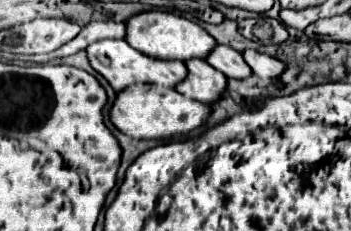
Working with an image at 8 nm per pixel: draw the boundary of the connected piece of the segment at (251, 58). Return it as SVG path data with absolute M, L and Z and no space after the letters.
M256 49L242 51L242 57L244 57L246 65L250 65L252 73L258 75L258 77L262 77L262 79L278 77L278 73L282 73L282 69L284 69L284 65L276 57L270 57L270 55L260 53Z

